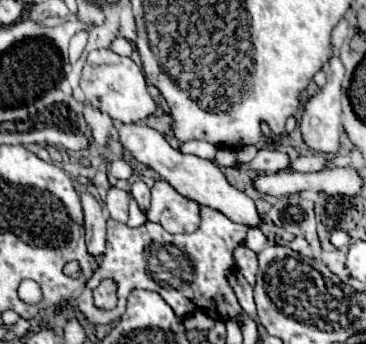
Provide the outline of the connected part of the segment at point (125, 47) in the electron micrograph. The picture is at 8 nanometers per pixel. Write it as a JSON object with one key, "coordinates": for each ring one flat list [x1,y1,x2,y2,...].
{"coordinates":[[123,37,115,39,115,41,113,41,113,45,111,45,111,49,113,49,113,51,117,51,119,55,127,55,127,57,131,57,133,53,135,53,133,45,131,45,127,39,123,39]]}

